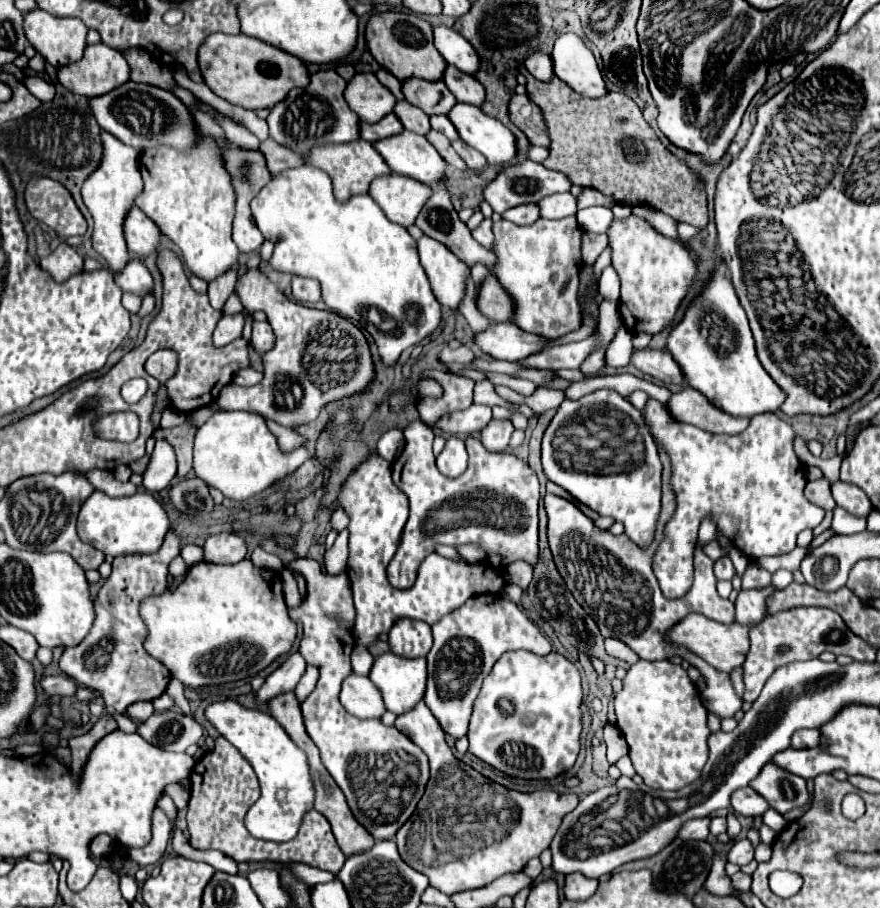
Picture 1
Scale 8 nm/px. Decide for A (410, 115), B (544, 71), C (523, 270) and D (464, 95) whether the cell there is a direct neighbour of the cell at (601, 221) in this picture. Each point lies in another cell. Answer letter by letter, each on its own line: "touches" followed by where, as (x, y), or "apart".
A: apart
B: apart
C: touches (577, 223)
D: apart

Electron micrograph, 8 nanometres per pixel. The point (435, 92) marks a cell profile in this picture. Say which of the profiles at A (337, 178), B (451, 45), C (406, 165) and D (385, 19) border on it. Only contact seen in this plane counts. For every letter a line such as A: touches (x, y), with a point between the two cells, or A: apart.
A: apart
B: apart
C: apart
D: touches (423, 78)

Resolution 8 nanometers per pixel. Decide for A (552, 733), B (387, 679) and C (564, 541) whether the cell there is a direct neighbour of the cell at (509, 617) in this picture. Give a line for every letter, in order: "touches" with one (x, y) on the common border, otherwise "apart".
A: touches (489, 673)
B: touches (426, 678)
C: apart

